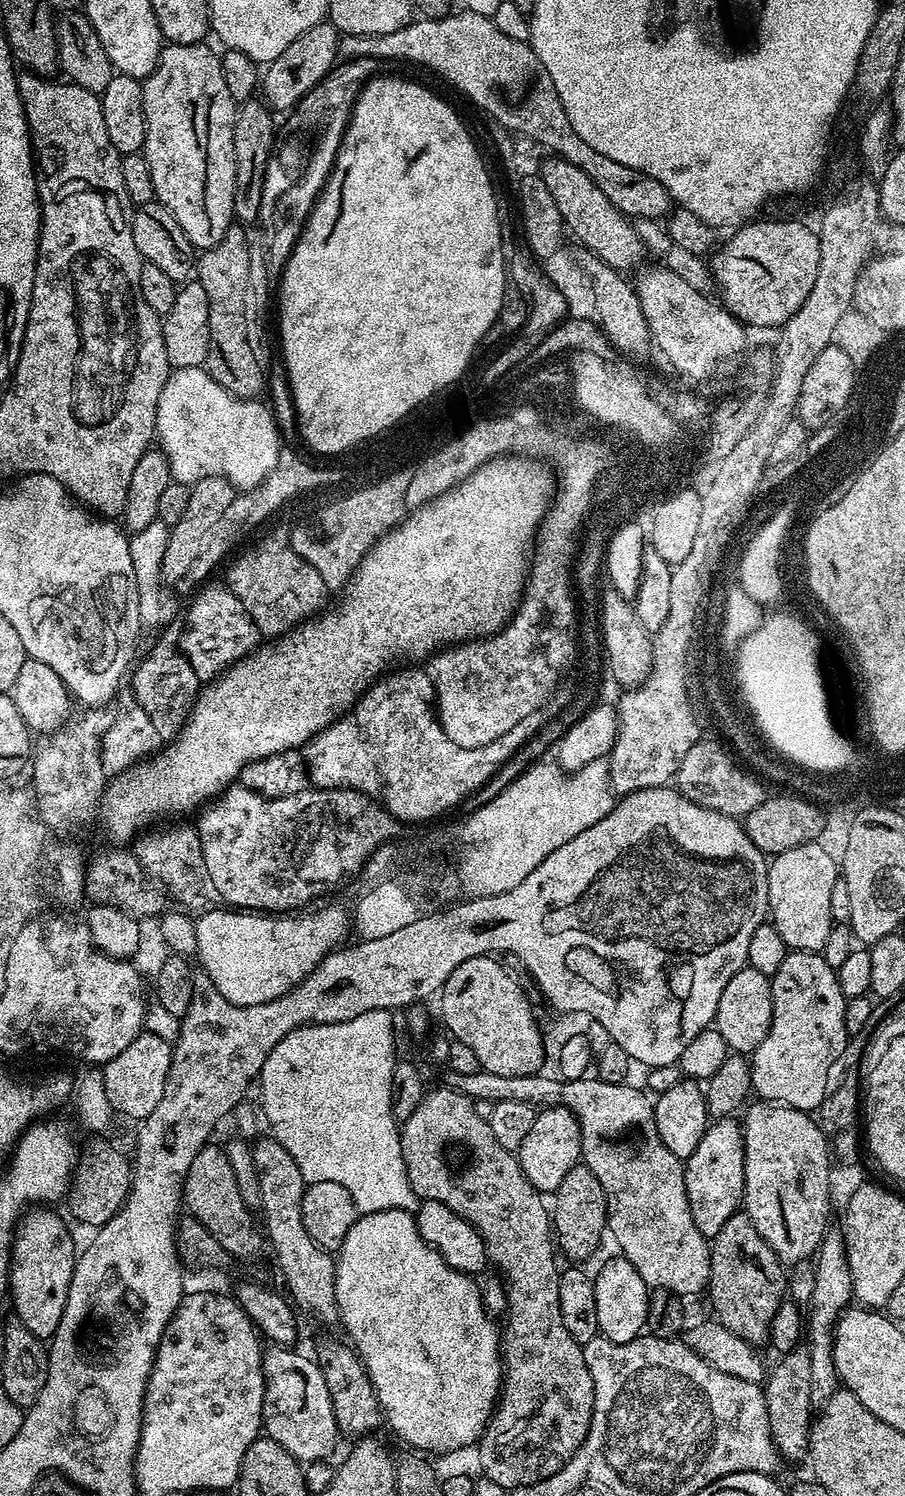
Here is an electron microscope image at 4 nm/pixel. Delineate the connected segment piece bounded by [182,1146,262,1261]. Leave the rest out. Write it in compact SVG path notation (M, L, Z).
M205 1146L190 1162L190 1170L184 1175L183 1207L187 1215L192 1216L203 1228L213 1236L237 1261L248 1260L260 1252L262 1232L259 1227L252 1228L253 1213L239 1194L238 1184L230 1158L223 1147Z

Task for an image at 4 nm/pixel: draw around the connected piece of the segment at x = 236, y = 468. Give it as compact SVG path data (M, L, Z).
M203 367L178 368L168 373L166 386L158 398L156 435L159 451L168 459L172 480L178 484L197 484L207 476L221 476L237 490L251 490L270 474L282 449L280 429L272 427L276 417L267 403L259 404L256 398L241 398L230 394Z

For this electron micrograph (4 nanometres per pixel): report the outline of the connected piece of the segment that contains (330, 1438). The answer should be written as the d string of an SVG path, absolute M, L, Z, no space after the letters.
M268 1346L264 1353L264 1418L263 1431L278 1446L282 1446L294 1459L301 1462L327 1461L336 1448L338 1429L334 1418L334 1406L330 1402L330 1390L326 1378L315 1359L292 1352L291 1347Z

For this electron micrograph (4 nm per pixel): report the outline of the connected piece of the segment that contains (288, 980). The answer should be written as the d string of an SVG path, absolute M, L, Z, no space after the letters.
M328 904L317 912L305 916L251 916L248 912L224 912L225 910L205 911L195 921L196 956L199 967L210 978L222 994L232 1004L254 1006L265 1004L288 992L295 984L305 980L324 961L329 952L345 943L344 935L350 932L350 912L340 904Z

